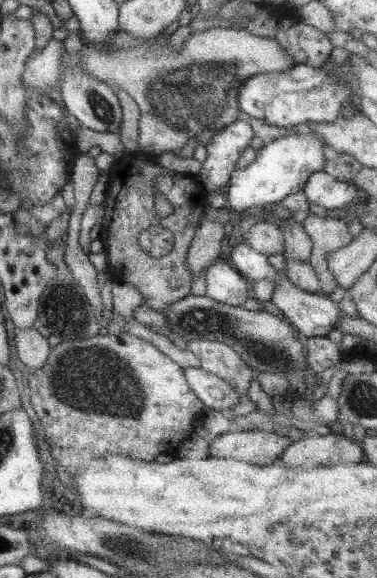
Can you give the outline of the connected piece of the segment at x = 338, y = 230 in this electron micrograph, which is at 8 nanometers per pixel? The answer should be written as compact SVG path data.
M319 211L308 214L301 225L312 241L308 263L312 265L320 280L320 291L324 292L324 295L328 295L336 288L336 279L334 279L332 271L326 268L324 254L350 244L352 236L348 233L348 227L342 219L326 217L326 214Z

